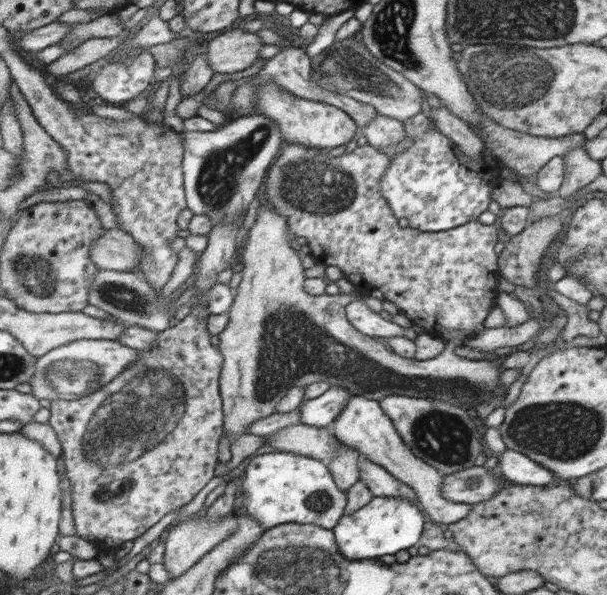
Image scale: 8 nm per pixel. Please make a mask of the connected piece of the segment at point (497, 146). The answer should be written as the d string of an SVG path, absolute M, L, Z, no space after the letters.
M482 113L479 116L479 123L472 126L472 131L478 133L483 144L489 151L494 151L491 155L495 163L502 168L510 168L521 176L527 176L532 179L534 174L553 157L564 155L577 145L583 147L585 138L581 133L573 133L562 137L538 137L529 136L518 131L506 129L498 125L493 119Z

